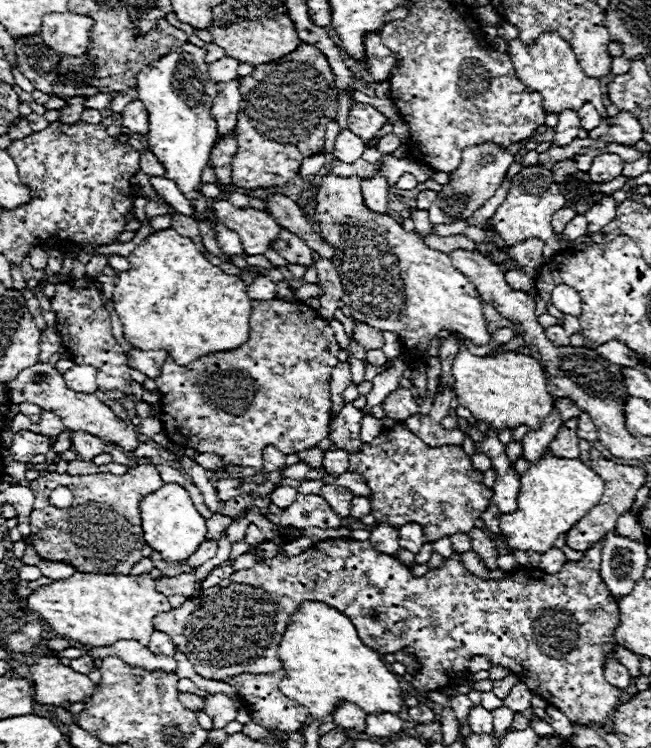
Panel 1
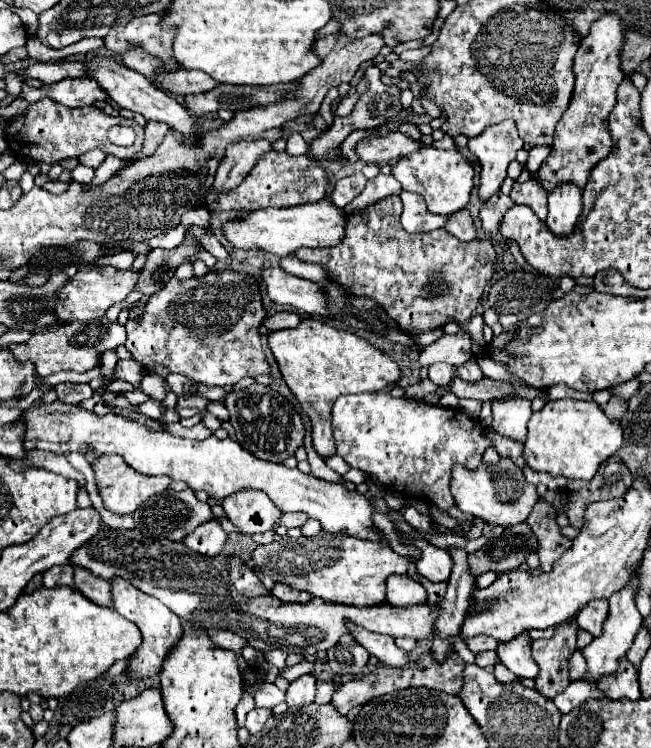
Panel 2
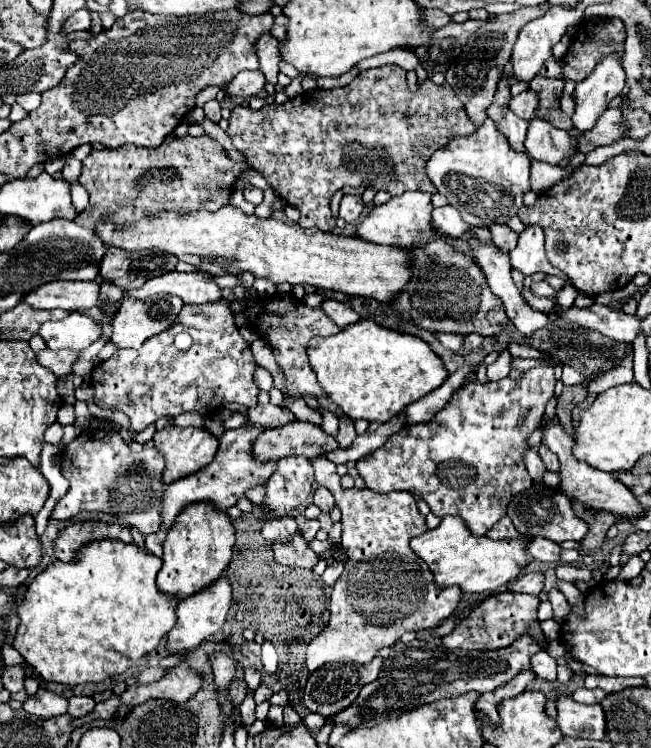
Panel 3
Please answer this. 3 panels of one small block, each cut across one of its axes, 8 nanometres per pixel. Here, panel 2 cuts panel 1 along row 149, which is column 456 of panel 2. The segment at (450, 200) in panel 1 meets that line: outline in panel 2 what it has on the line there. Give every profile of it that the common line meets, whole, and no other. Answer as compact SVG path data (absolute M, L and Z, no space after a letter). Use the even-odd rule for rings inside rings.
M504 458L494 466L482 464L482 468L474 472L466 468L454 468L450 490L456 500L456 506L462 512L474 514L490 526L504 526L504 528L522 524L532 512L532 506L538 502L536 486L528 484L524 480L522 470L512 460L504 460Z

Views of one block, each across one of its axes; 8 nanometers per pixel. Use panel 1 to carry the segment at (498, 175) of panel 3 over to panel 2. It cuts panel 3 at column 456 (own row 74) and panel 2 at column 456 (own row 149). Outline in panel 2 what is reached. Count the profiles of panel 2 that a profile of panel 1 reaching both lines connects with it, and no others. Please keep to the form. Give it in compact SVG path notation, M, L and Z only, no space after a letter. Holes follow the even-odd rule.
M426 146L422 152L414 152L414 156L404 156L398 160L398 164L392 166L392 176L402 184L404 190L420 194L426 200L430 212L446 216L466 208L474 188L474 166L456 148L438 150Z

